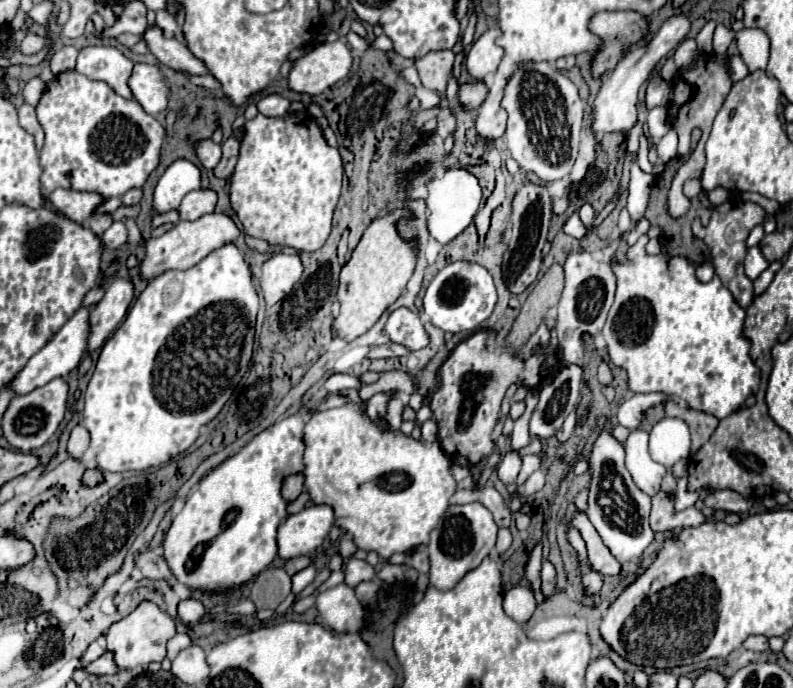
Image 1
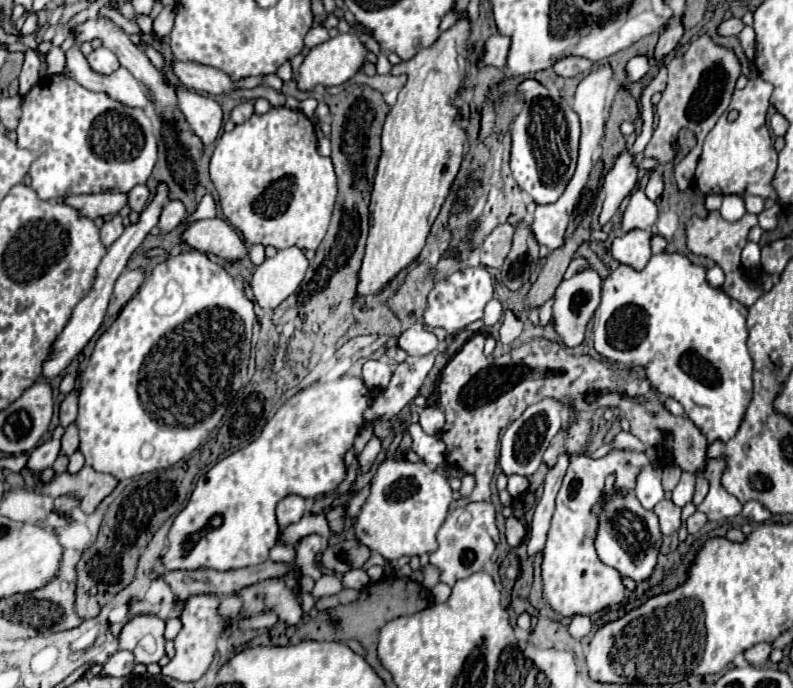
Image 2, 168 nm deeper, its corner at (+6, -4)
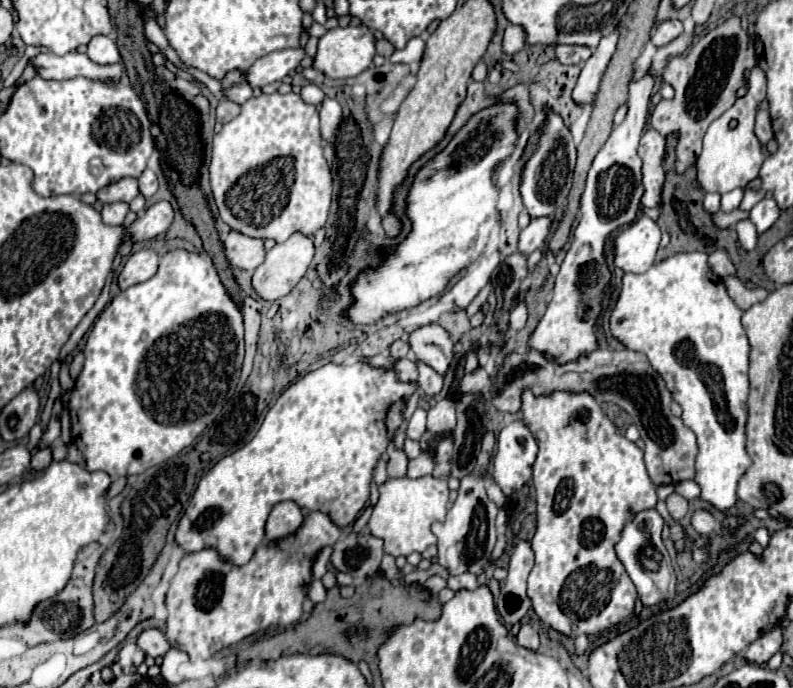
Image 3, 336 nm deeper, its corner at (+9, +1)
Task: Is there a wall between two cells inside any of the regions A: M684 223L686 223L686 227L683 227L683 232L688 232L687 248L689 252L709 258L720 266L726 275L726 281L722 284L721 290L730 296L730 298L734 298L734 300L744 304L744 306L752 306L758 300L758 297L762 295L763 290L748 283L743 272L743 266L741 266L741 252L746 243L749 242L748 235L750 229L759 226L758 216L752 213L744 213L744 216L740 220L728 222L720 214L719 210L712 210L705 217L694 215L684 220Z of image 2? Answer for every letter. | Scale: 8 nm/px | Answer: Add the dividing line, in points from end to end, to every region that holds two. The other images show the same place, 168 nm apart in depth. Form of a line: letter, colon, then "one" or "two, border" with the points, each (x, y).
A: one

